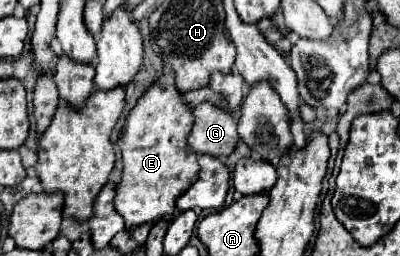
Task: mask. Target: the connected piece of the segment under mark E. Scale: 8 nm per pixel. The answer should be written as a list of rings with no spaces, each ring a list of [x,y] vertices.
[[[171,72],[157,78],[129,112],[117,142],[123,154],[123,174],[115,196],[115,210],[123,216],[127,228],[133,224],[173,218],[175,200],[199,174],[199,164],[193,158],[195,152],[187,144],[191,128],[193,106],[187,104],[183,94],[175,88],[175,76]]]

